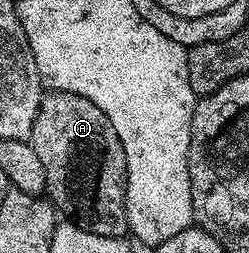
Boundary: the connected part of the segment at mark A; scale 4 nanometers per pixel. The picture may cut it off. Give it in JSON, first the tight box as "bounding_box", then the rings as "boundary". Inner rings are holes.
{"bounding_box":[28,91,129,237],"boundary":[[[46,91],[28,139],[47,173],[45,192],[62,217],[97,235],[124,237],[129,232],[125,205],[127,158],[107,114],[79,94]]]}

